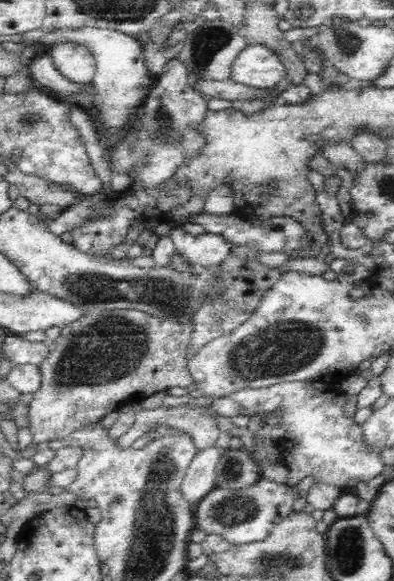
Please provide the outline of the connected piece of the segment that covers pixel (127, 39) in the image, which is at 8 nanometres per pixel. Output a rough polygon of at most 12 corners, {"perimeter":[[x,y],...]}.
{"perimeter":[[47,25],[39,53],[81,46],[96,65],[102,123],[110,129],[143,102],[141,43],[111,28]]}

